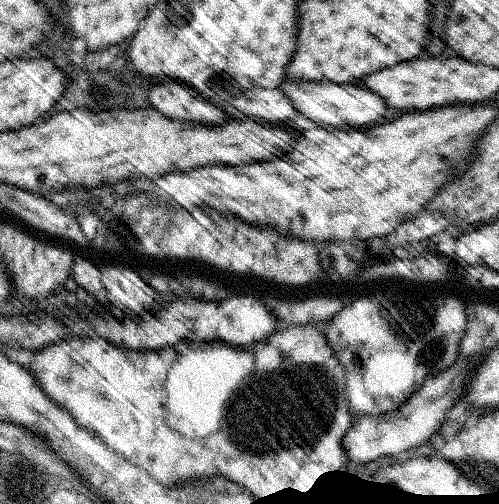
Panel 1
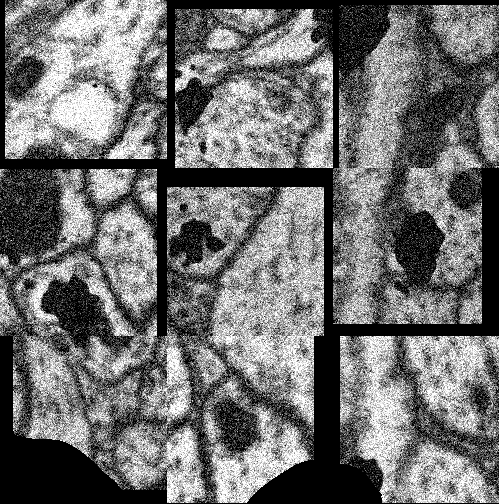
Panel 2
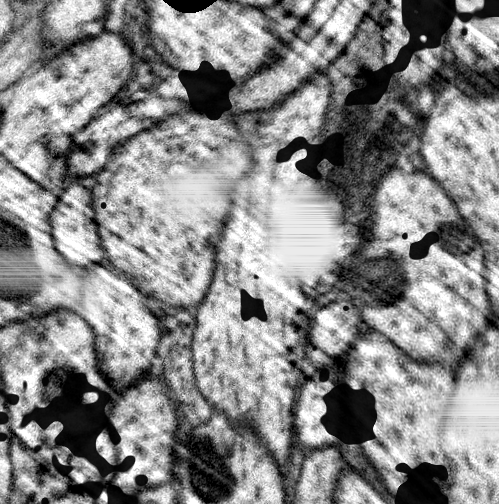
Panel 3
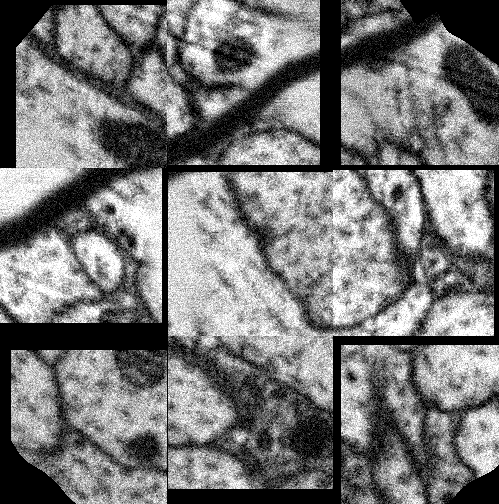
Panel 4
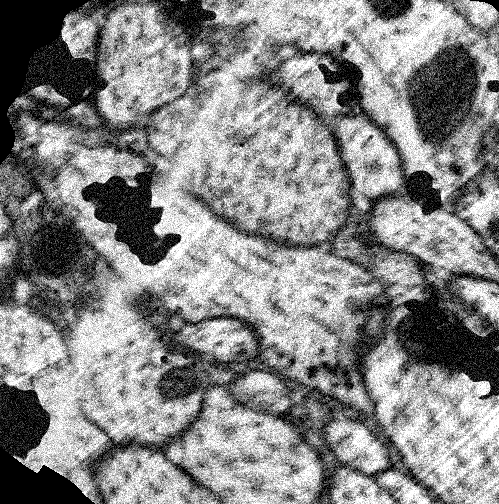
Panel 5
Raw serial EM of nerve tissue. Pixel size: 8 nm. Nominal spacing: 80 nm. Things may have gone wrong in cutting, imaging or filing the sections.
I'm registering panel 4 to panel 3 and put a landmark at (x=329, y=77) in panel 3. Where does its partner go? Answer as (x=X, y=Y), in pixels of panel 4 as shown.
(x=345, y=435)

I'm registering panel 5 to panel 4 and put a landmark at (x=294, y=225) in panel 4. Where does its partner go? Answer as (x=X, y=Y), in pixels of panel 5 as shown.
(x=271, y=210)

